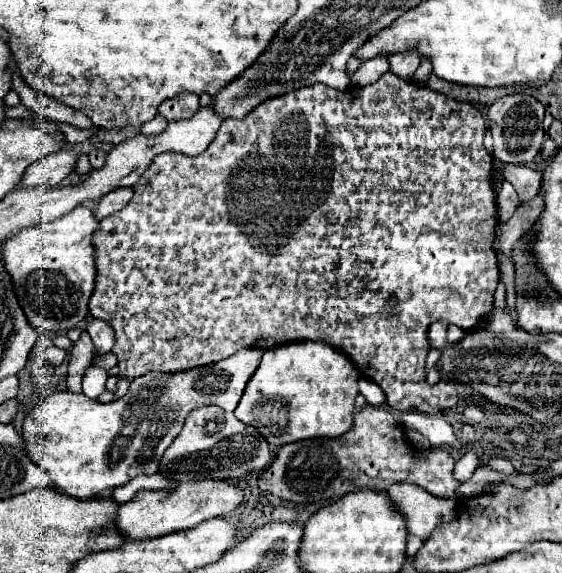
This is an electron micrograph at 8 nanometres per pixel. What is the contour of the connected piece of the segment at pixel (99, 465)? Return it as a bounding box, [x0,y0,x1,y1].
[22,349,262,499]

